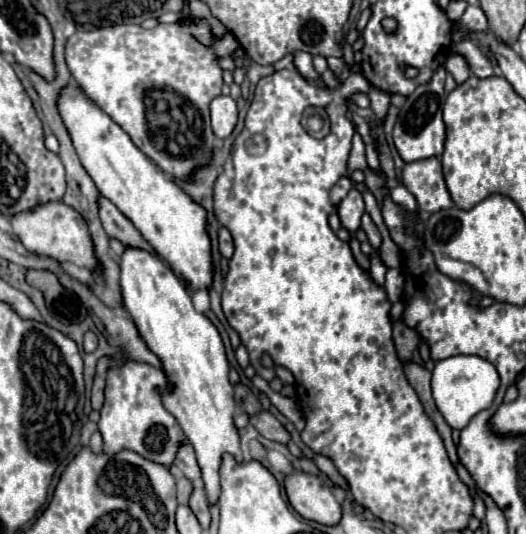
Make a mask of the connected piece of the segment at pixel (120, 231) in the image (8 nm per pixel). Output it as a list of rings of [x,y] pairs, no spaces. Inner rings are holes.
[[[101,198],[99,200],[99,218],[101,218],[101,224],[105,228],[105,232],[111,236],[111,238],[117,238],[119,242],[123,242],[125,246],[129,248],[143,248],[145,252],[151,252],[155,254],[155,250],[151,248],[151,244],[147,244],[141,236],[141,232],[131,224],[131,220],[127,220],[117,208],[115,204],[111,204],[107,198]]]

